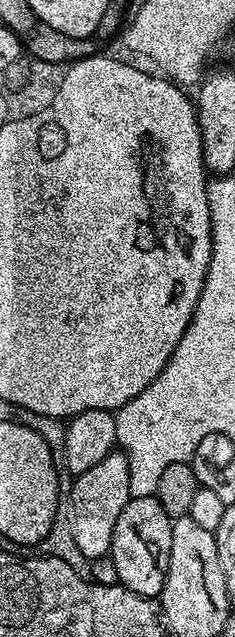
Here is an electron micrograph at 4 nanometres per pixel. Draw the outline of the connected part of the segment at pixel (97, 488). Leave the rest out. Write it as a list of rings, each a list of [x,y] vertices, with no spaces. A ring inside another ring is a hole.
[[[113,450],[106,458],[102,458],[102,462],[98,462],[98,466],[94,466],[91,470],[86,470],[86,474],[75,477],[73,482],[72,498],[74,502],[74,524],[72,530],[72,544],[82,555],[85,561],[91,562],[100,556],[107,556],[112,551],[112,539],[114,538],[114,526],[118,526],[118,514],[122,514],[122,510],[132,499],[130,494],[130,466],[128,458],[123,452]]]

